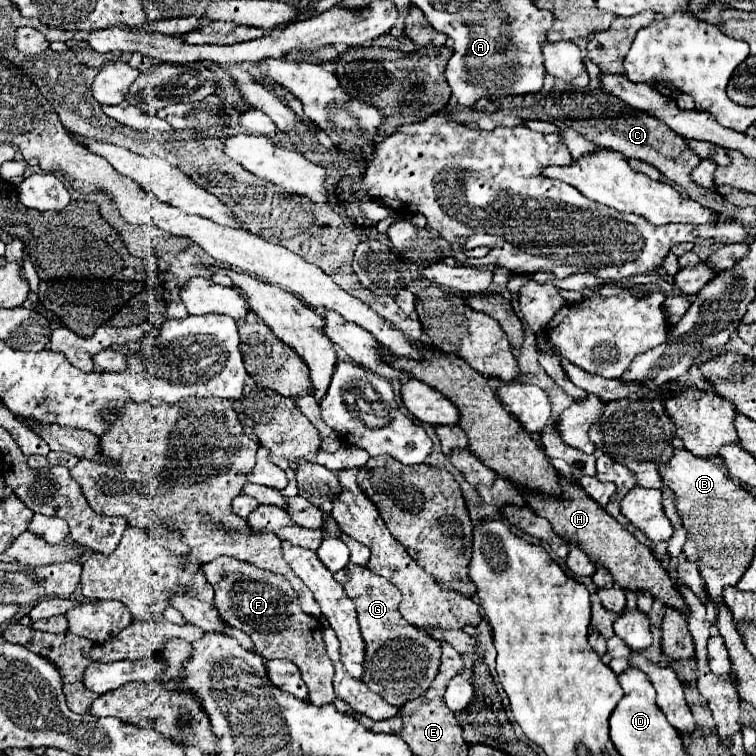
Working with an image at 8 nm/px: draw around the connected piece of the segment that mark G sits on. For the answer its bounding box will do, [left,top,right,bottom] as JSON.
[343,563,441,707]

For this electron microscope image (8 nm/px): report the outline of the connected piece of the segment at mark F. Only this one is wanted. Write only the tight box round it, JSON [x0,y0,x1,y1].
[203,557,333,705]

